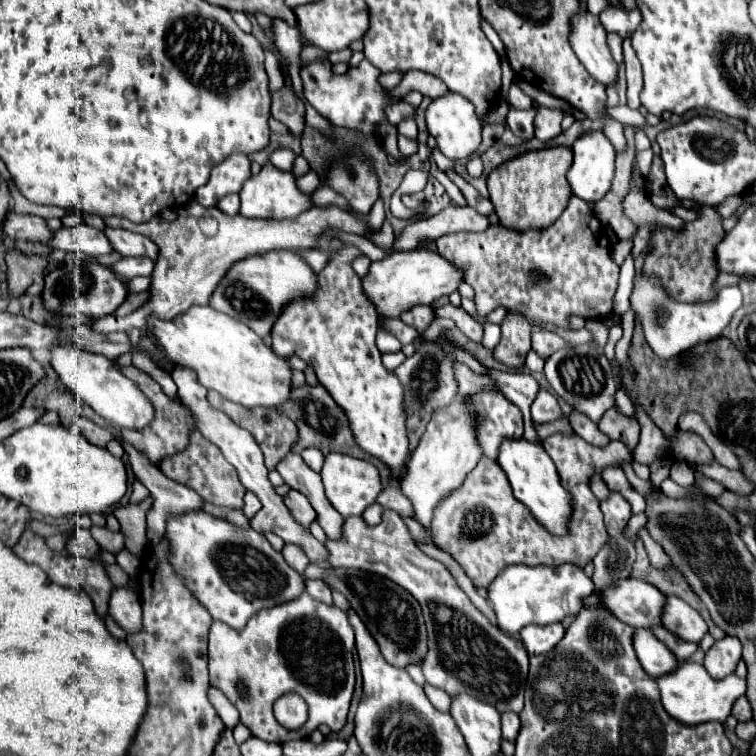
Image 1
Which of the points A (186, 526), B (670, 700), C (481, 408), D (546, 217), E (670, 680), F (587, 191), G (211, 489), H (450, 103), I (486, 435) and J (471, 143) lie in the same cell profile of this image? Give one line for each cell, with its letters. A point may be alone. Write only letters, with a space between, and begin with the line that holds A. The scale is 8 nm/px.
A
B E
C I
D
F
G
H J

